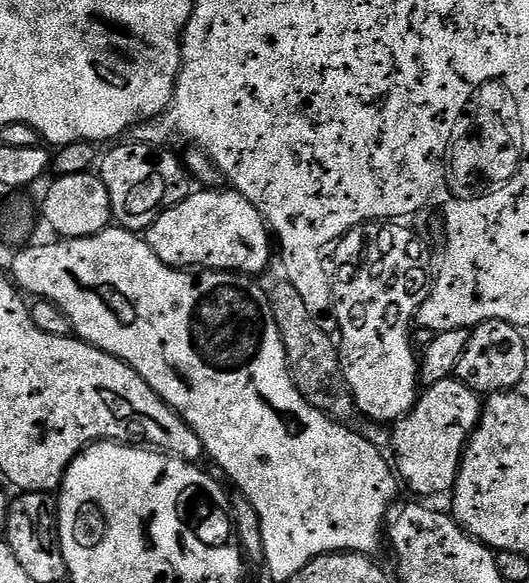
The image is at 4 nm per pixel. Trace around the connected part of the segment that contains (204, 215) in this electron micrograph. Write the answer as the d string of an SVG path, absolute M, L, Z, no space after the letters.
M202 188L185 200L164 211L147 229L145 241L166 265L181 268L205 268L211 271L235 271L241 275L258 276L270 260L272 238L262 215L243 195L231 188Z

